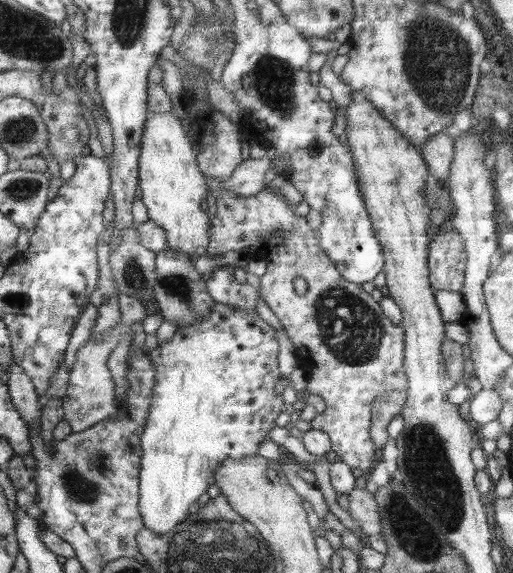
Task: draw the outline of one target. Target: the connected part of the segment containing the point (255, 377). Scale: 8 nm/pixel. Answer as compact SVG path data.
M218 304L213 312L204 321L199 321L196 325L187 327L178 327L176 334L168 342L161 343L159 347L148 351L148 357L152 359L154 367L156 367L157 384L151 412L147 419L148 424L144 428L143 434L140 436L140 444L143 450L141 456L141 514L146 529L151 529L160 537L166 535L169 531L173 531L181 523L184 523L190 515L190 507L192 503L196 503L200 499L200 495L204 495L208 491L208 487L216 481L215 473L218 468L230 458L242 459L246 456L255 456L258 454L259 445L264 440L264 436L274 426L274 420L278 417L280 409L283 409L283 399L274 391L274 384L280 379L278 369L276 369L276 345L275 331L264 322L256 313L249 313L243 309L232 308L227 304Z

